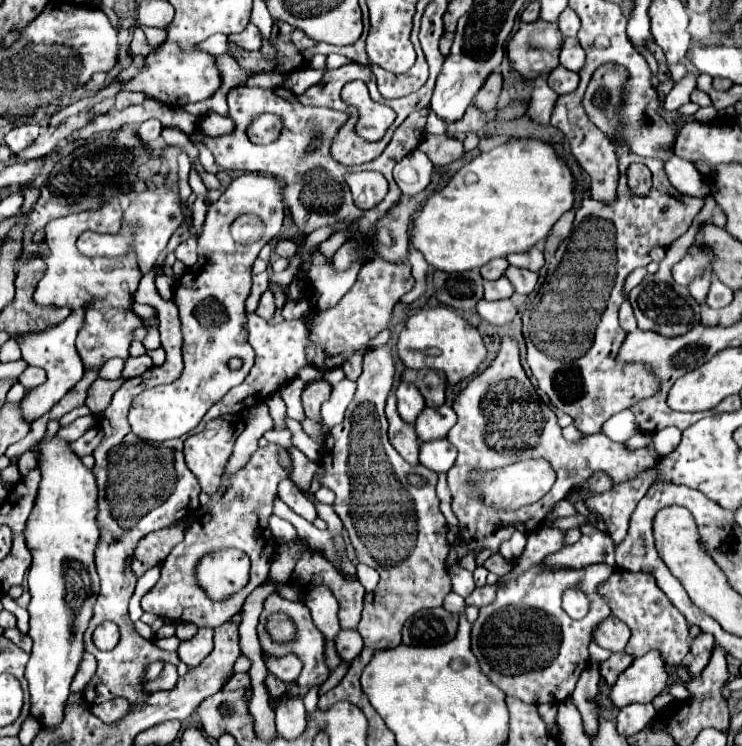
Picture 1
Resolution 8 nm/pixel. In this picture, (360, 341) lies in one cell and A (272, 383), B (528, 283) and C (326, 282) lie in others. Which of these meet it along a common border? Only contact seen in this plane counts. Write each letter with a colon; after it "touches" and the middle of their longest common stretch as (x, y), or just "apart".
A: touches (308, 340)
B: apart
C: touches (350, 289)

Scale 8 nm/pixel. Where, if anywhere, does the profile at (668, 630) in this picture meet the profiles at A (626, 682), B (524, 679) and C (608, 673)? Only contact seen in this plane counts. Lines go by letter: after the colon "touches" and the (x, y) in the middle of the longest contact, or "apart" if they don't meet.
A: touches (659, 655)
B: touches (601, 596)
C: touches (630, 654)

